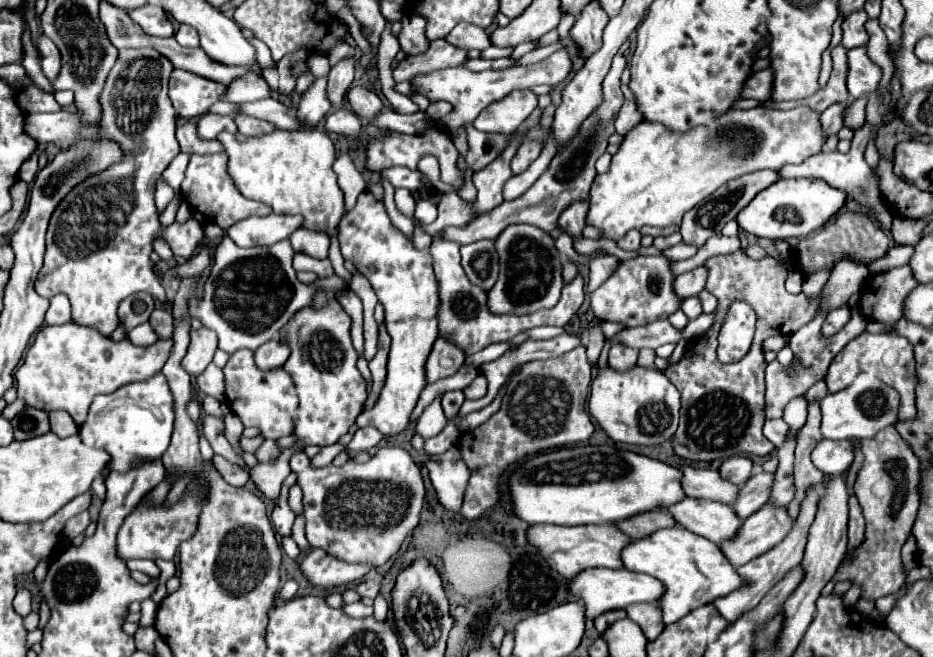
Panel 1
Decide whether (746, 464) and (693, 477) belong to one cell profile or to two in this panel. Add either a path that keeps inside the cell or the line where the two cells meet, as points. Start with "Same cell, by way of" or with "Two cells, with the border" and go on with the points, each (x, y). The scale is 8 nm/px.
Two cells, with the border (718, 468), (720, 474), (724, 478), (726, 478), (726, 480), (729, 480), (730, 482), (736, 483), (738, 486), (741, 486)

